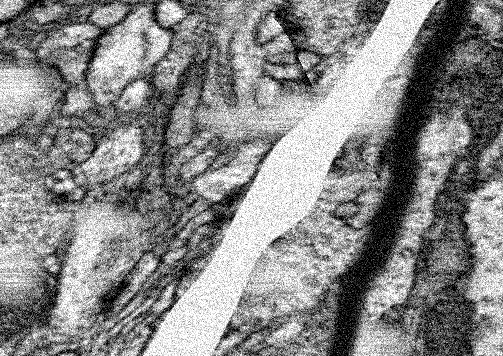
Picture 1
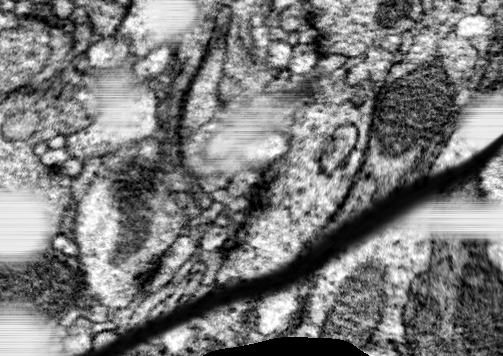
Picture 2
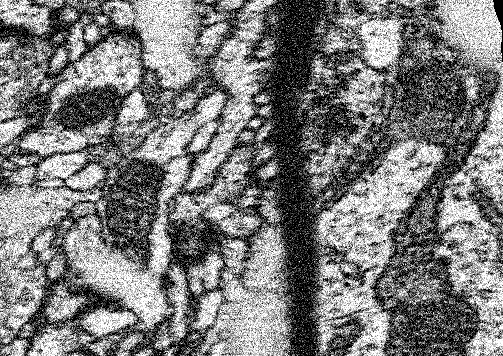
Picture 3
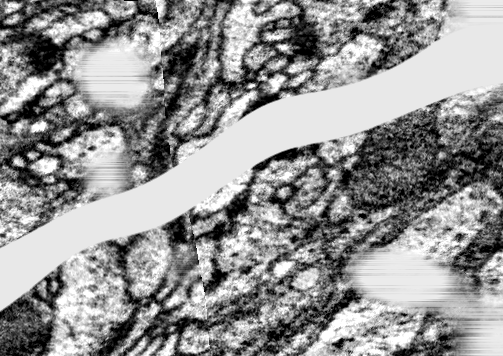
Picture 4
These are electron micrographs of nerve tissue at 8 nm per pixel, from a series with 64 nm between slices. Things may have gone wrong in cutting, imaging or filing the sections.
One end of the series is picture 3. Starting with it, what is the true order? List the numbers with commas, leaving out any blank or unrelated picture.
3, 4, 1, 2

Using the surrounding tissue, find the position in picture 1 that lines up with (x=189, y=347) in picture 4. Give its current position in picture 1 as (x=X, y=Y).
(x=244, y=324)

